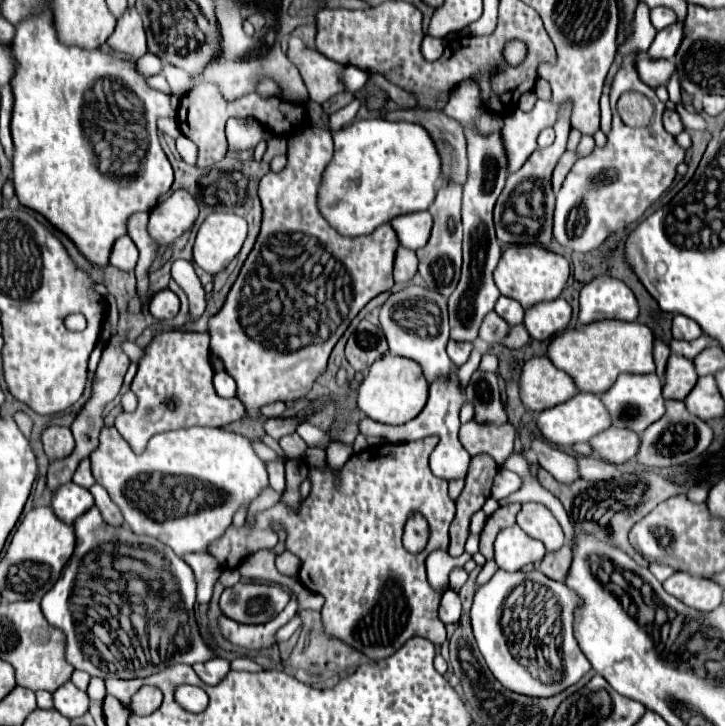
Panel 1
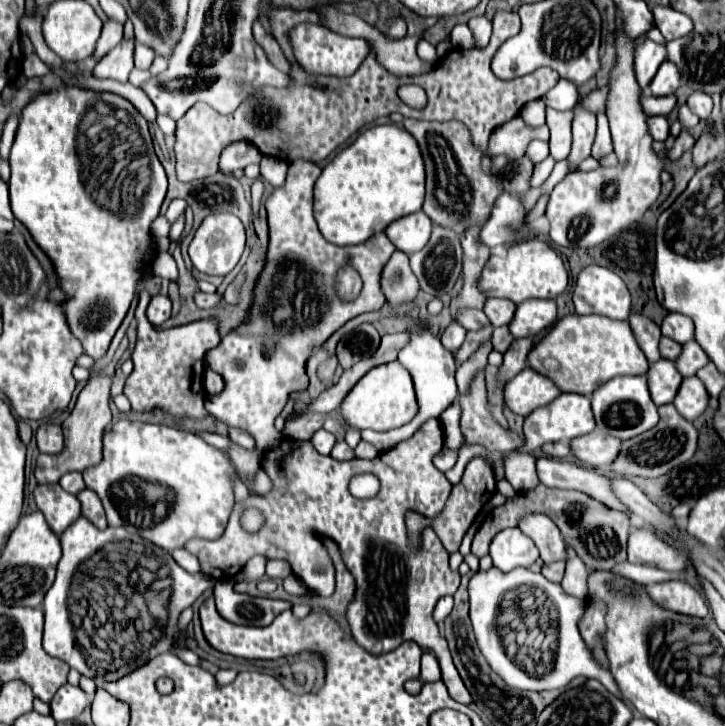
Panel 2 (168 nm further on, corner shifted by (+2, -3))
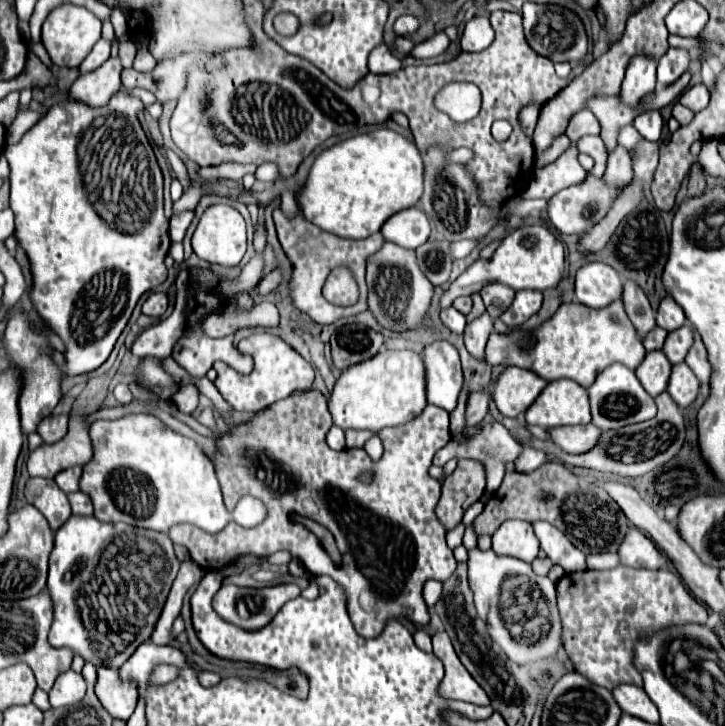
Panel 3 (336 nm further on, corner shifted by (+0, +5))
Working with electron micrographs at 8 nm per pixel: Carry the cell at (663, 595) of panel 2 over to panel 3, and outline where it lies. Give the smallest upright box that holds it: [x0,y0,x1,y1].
[558,566,708,690]

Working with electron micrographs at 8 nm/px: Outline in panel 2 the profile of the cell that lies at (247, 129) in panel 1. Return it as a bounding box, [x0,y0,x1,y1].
[220,142,262,172]

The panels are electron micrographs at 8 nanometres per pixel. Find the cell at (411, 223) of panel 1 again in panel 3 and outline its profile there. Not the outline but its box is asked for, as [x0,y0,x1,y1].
[382,206,430,248]

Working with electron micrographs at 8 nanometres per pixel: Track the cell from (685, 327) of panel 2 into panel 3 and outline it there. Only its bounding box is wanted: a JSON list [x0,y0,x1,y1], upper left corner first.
[656,296,686,332]

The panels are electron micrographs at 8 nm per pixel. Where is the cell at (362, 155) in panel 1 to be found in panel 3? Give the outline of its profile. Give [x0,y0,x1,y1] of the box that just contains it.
[298,128,422,238]

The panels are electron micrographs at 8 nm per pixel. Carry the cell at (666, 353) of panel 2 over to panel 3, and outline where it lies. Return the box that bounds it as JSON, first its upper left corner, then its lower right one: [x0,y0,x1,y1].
[644,328,668,352]

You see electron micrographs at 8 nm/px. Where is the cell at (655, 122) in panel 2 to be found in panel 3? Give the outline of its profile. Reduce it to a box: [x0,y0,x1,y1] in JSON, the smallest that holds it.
[634,110,664,140]

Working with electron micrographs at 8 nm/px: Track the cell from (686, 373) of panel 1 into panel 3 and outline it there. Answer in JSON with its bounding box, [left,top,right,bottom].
[636,350,672,396]

